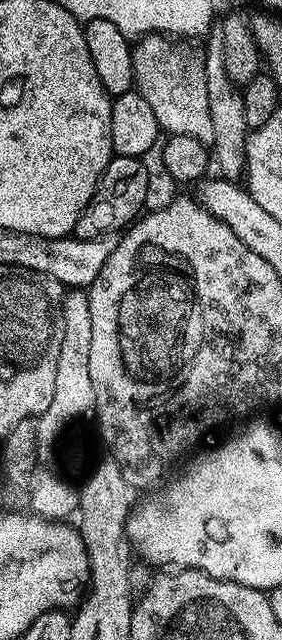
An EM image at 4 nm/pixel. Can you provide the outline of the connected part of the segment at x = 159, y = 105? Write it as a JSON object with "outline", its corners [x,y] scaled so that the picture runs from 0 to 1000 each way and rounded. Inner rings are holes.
{"outline":[[[546,50],[514,55],[472,72],[472,120],[496,147],[535,163],[567,202],[589,211],[691,213],[741,225],[755,219],[755,195],[734,169],[734,131],[716,98],[599,97],[596,58]]]}

